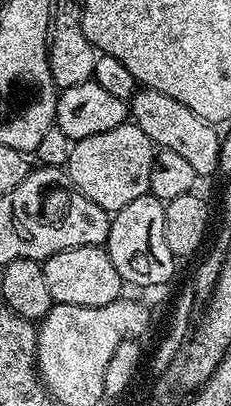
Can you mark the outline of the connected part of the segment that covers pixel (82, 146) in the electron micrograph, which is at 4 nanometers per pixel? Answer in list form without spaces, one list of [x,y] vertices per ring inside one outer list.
[[[129,120],[118,128],[110,128],[110,132],[98,132],[98,136],[86,136],[86,140],[73,142],[66,173],[87,198],[98,204],[98,208],[115,212],[138,200],[138,196],[149,193],[150,172],[157,153],[150,136]]]

